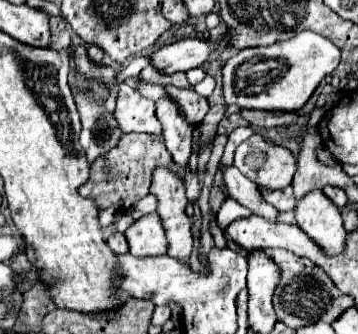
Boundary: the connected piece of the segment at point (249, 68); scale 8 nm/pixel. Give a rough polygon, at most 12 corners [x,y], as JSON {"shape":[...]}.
{"shape":[[302,32],[222,68],[226,104],[300,110],[340,48]]}

